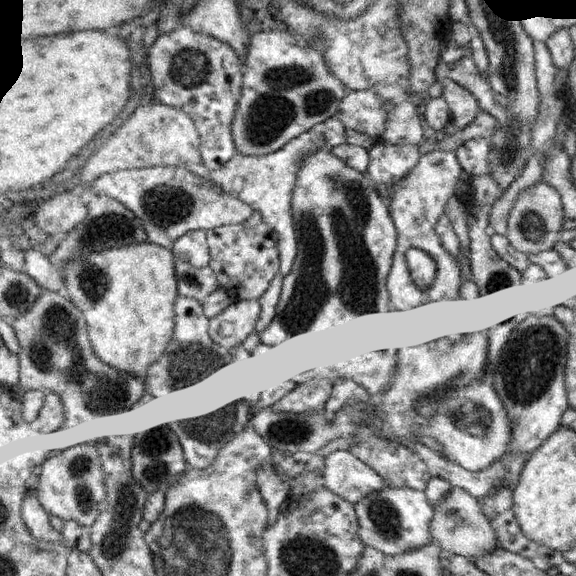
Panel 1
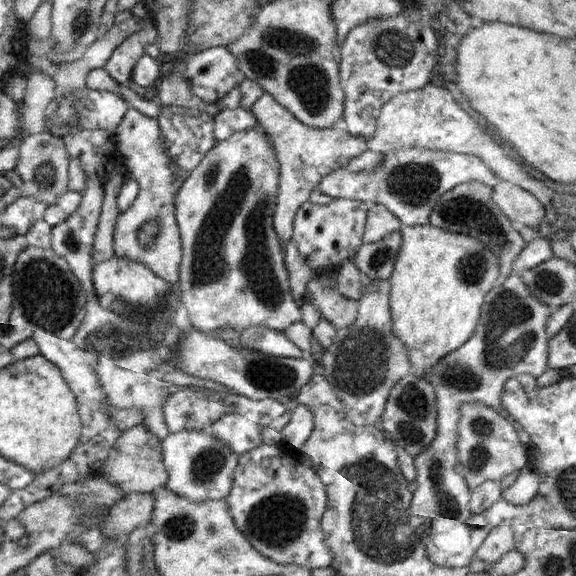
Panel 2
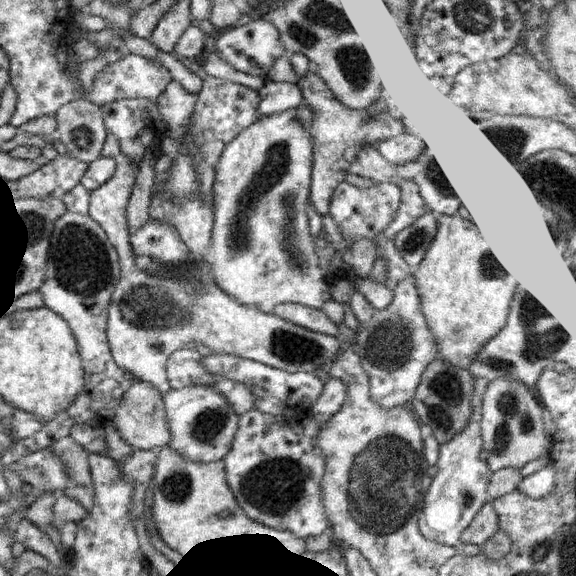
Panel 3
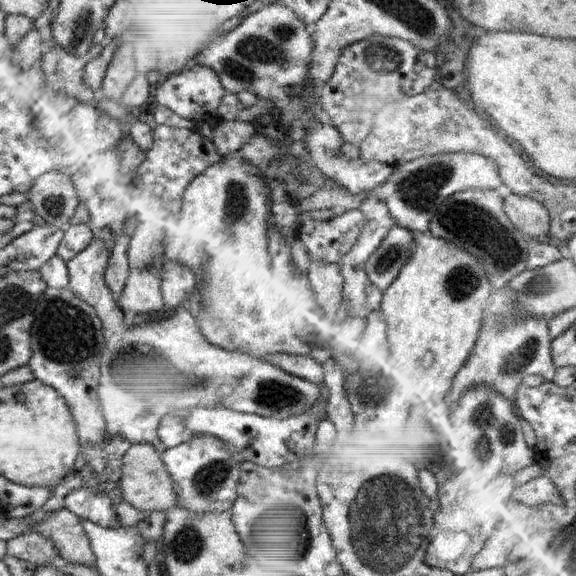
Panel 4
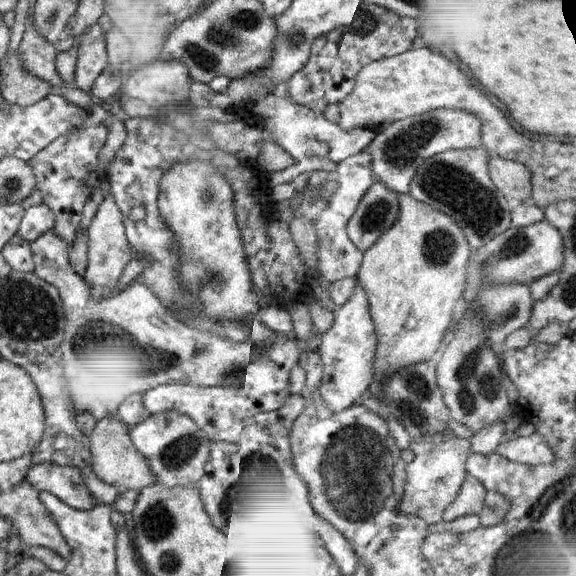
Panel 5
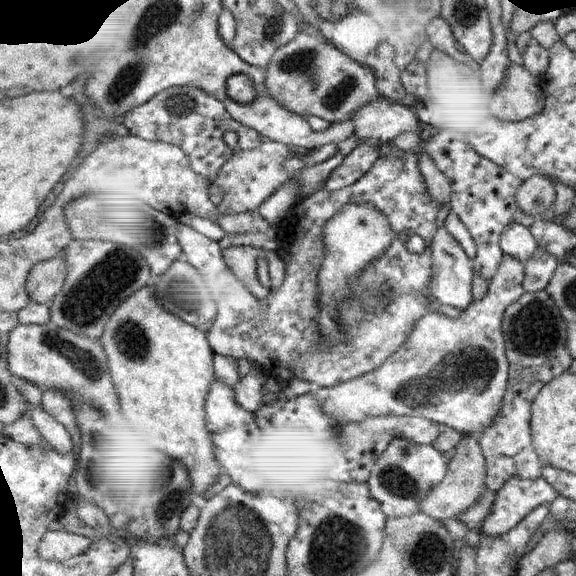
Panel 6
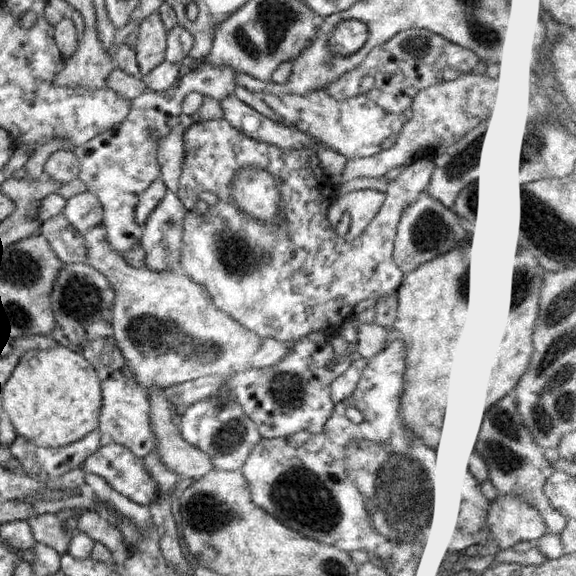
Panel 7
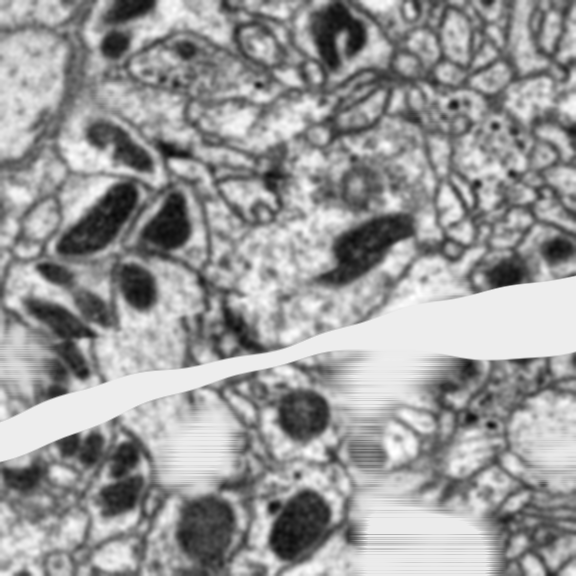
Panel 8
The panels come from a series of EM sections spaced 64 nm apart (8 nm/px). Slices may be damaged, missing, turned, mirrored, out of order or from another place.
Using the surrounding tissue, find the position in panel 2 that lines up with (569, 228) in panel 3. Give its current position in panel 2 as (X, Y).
(489, 262)

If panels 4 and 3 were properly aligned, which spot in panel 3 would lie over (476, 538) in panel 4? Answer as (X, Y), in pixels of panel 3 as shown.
(463, 512)

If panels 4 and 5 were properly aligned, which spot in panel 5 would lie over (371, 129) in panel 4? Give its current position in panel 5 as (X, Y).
(350, 90)

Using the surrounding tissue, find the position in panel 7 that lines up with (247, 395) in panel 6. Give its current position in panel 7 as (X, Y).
(367, 337)

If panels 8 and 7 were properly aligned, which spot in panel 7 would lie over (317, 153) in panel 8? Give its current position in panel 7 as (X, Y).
(292, 160)

